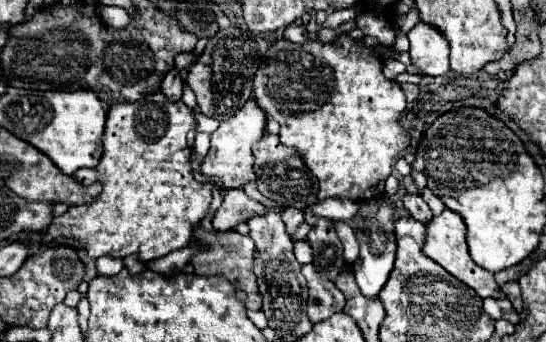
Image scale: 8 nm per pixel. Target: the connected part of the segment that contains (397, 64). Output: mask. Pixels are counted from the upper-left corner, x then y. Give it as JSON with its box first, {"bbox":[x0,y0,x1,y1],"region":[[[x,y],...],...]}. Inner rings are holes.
{"bbox":[383,61,405,79],"region":[[[385,61],[383,65],[383,75],[387,79],[395,79],[401,71],[405,71],[405,65],[401,61]]]}

